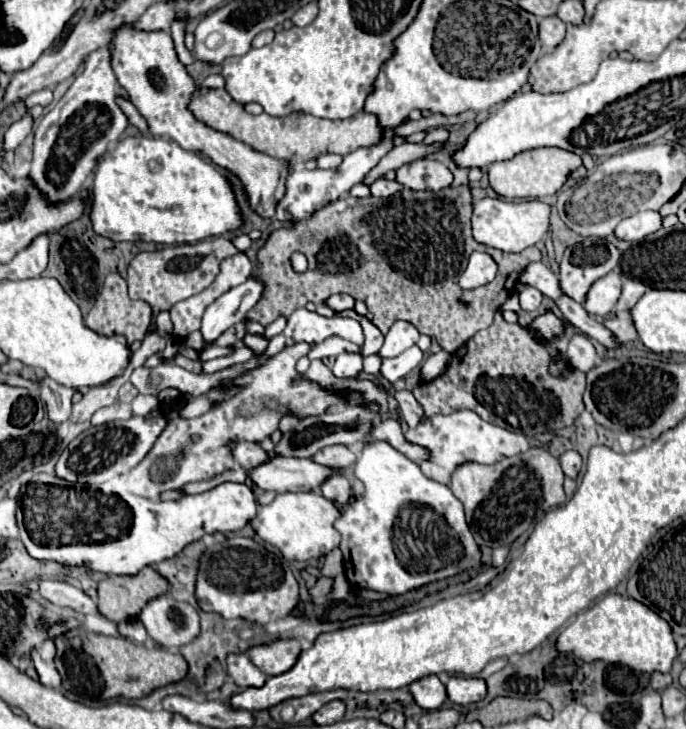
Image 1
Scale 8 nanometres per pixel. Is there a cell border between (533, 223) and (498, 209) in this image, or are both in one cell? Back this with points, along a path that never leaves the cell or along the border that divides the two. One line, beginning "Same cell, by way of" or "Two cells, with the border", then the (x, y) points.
Same cell, by way of (516, 221)

